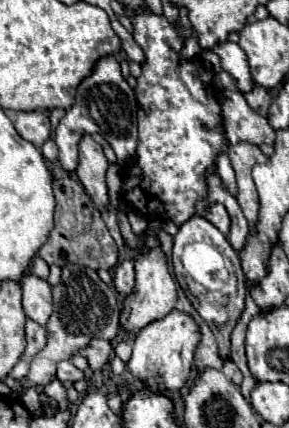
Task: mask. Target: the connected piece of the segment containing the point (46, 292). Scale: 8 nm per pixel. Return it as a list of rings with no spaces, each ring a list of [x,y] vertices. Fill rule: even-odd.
[[[28,273],[22,281],[22,307],[30,319],[46,325],[52,315],[52,287],[48,281]]]

